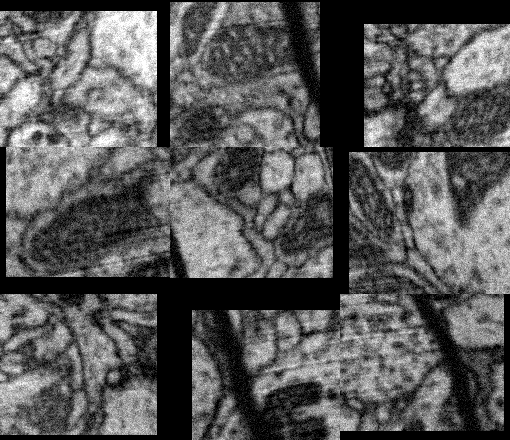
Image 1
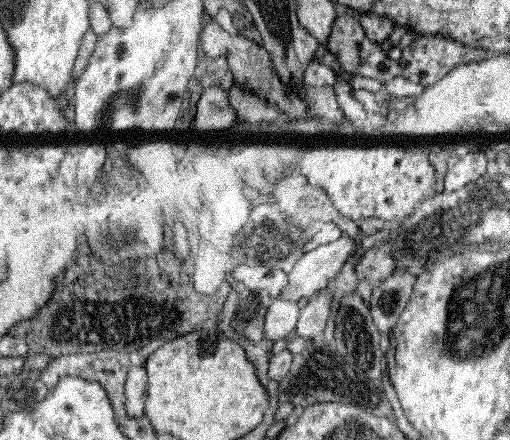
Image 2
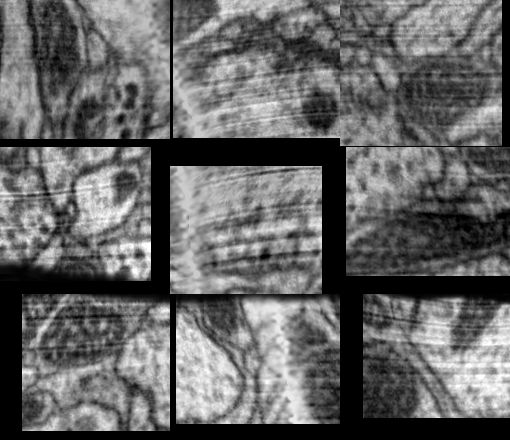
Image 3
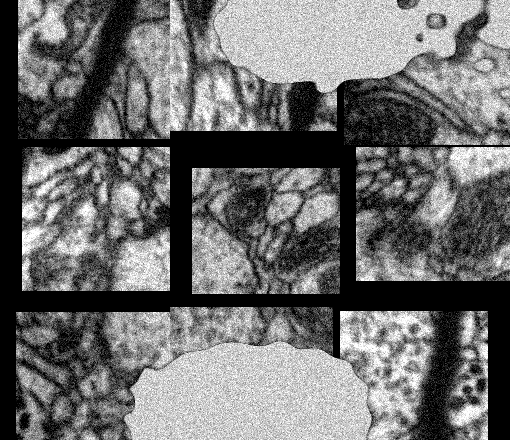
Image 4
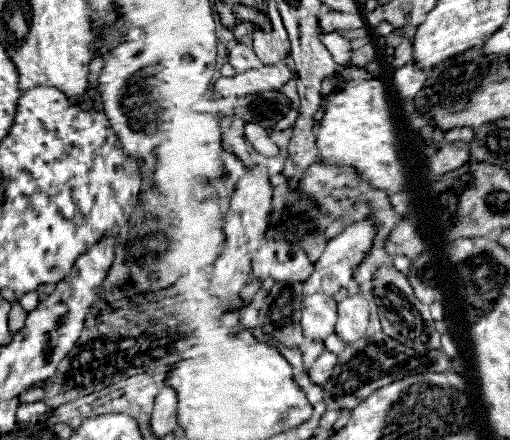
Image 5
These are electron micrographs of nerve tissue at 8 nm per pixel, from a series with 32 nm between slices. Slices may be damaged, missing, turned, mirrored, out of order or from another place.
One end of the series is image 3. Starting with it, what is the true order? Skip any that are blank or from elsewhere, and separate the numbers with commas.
3, 4, 1, 5, 2

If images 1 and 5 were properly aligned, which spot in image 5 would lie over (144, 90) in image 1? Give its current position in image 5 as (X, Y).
(377, 192)

